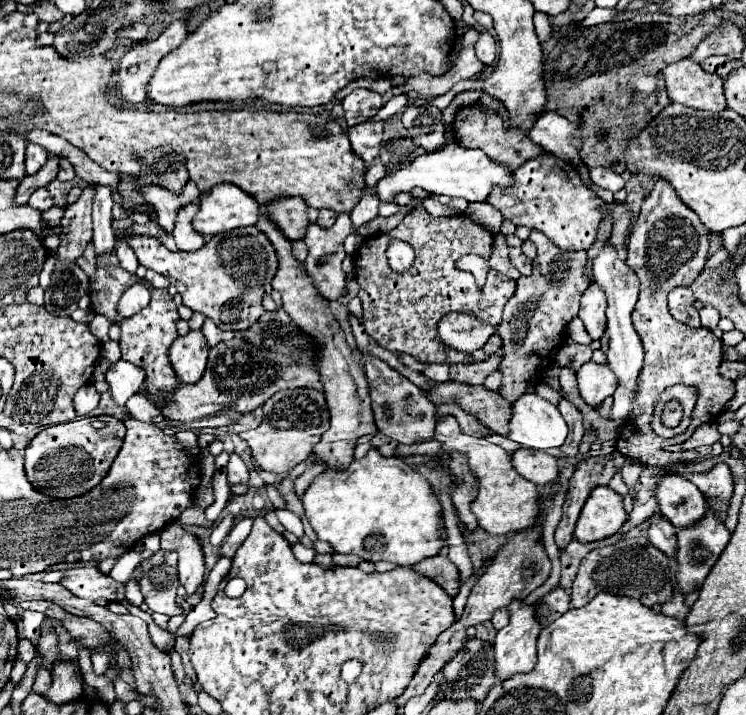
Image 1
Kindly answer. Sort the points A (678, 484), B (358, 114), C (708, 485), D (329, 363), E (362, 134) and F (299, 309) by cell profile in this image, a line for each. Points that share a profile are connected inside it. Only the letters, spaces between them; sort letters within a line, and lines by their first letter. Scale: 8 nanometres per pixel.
A
B
C
D F
E

